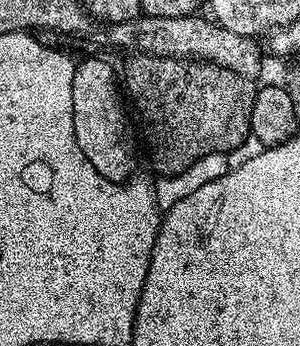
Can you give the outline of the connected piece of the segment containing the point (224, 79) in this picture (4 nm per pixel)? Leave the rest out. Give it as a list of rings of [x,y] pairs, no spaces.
[[[144,54],[130,57],[125,76],[123,72],[123,88],[137,107],[155,173],[179,174],[204,155],[232,153],[232,148],[250,139],[251,106],[255,102],[255,84],[250,77],[203,60]]]

